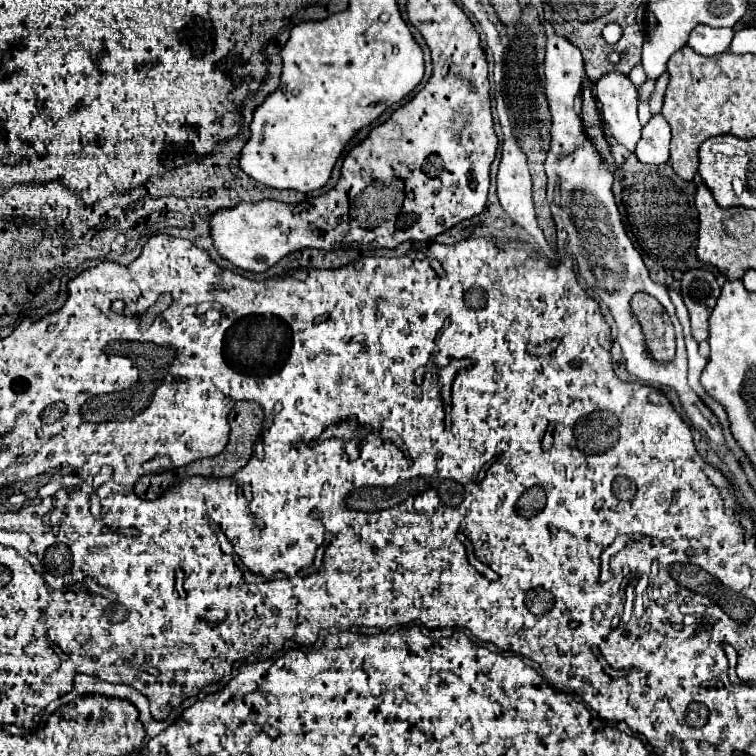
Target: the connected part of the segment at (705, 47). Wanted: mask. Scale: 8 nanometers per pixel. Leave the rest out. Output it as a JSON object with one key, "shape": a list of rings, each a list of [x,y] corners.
{"shape":[[[697,24],[693,28],[693,50],[703,56],[725,52],[731,40],[733,40],[733,28],[713,28],[707,24]]]}

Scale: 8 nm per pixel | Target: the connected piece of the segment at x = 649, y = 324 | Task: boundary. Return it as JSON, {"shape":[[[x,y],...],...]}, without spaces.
{"shape":[[[637,292],[631,298],[631,310],[641,324],[649,354],[657,362],[671,362],[675,358],[675,334],[665,308],[653,296]]]}

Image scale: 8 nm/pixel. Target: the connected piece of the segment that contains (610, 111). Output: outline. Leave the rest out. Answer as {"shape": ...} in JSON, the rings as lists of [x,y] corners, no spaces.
{"shape":[[[609,72],[595,84],[601,116],[609,124],[613,138],[635,150],[641,136],[641,122],[637,118],[637,90],[623,74]]]}

